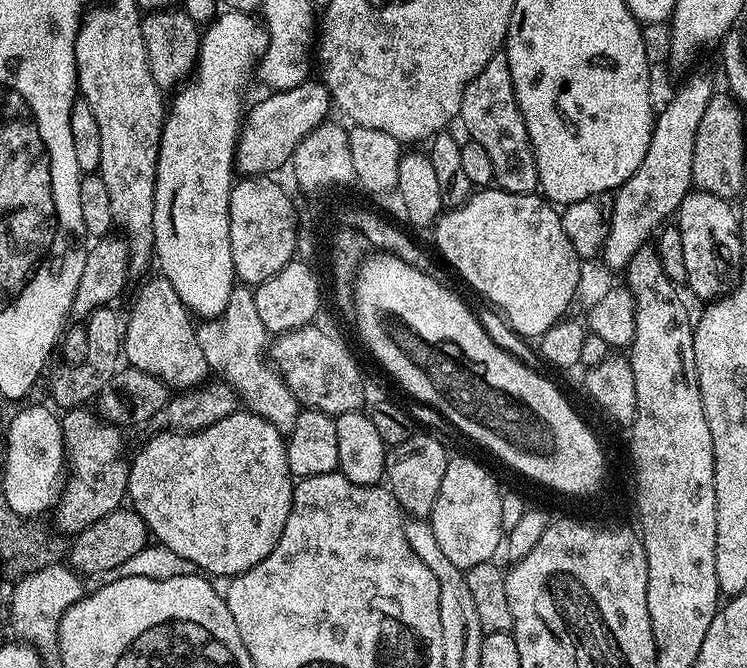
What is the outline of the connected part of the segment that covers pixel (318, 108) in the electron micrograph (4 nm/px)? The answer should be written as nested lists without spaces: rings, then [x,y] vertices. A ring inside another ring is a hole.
[[[309,78],[293,89],[273,91],[265,100],[247,109],[242,121],[240,137],[236,143],[236,167],[244,176],[276,174],[280,167],[292,159],[298,142],[320,124],[329,119],[328,108],[333,107],[332,97],[323,82]]]

